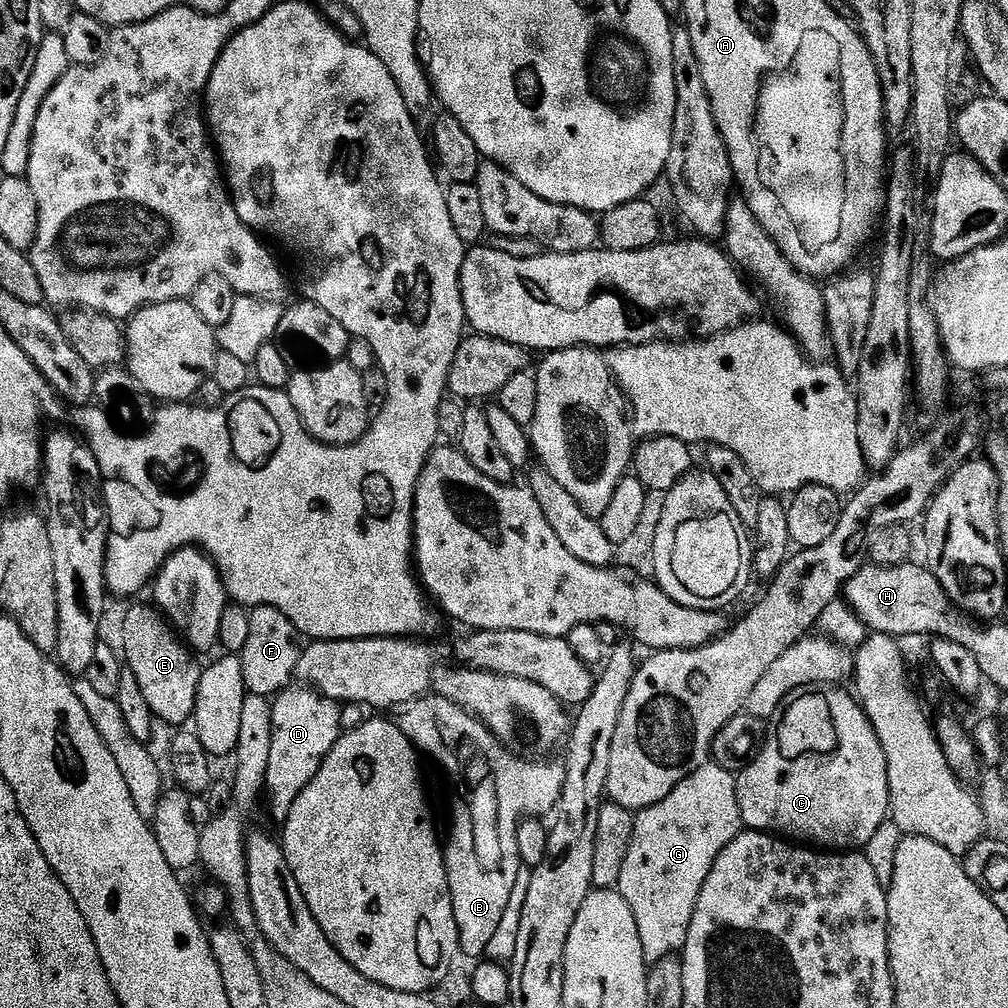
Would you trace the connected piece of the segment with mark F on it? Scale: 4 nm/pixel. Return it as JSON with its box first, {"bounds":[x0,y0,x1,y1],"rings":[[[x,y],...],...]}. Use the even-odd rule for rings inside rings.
{"bounds":[239,608,301,698],"rings":[[[252,608],[250,614],[252,617],[248,620],[248,637],[244,640],[244,652],[239,653],[244,686],[251,695],[253,692],[256,696],[272,698],[293,679],[296,660],[301,654],[301,649],[296,648],[298,636],[292,623],[281,616],[278,610]]]}

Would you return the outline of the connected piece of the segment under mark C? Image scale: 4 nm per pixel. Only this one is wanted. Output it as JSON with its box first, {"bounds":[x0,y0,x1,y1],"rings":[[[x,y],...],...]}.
{"bounds":[736,686,890,854],"rings":[[[809,686],[791,696],[784,701],[780,706],[779,712],[775,716],[771,717],[770,723],[766,728],[766,735],[764,738],[764,745],[762,750],[758,754],[758,758],[754,758],[754,762],[750,762],[750,766],[746,766],[741,772],[736,776],[736,797],[738,798],[738,806],[740,807],[740,818],[745,829],[751,830],[753,832],[767,832],[769,834],[775,834],[777,837],[783,838],[788,842],[795,842],[800,846],[815,846],[820,850],[831,850],[836,854],[852,854],[857,850],[864,850],[864,847],[871,842],[876,836],[876,831],[883,826],[884,820],[889,819],[890,813],[888,811],[888,775],[886,774],[886,754],[882,750],[882,746],[878,742],[878,734],[874,729],[872,729],[872,723],[868,720],[868,716],[864,713],[863,708],[860,707],[855,695],[851,691],[840,692],[844,690],[825,690],[820,686]]]}

